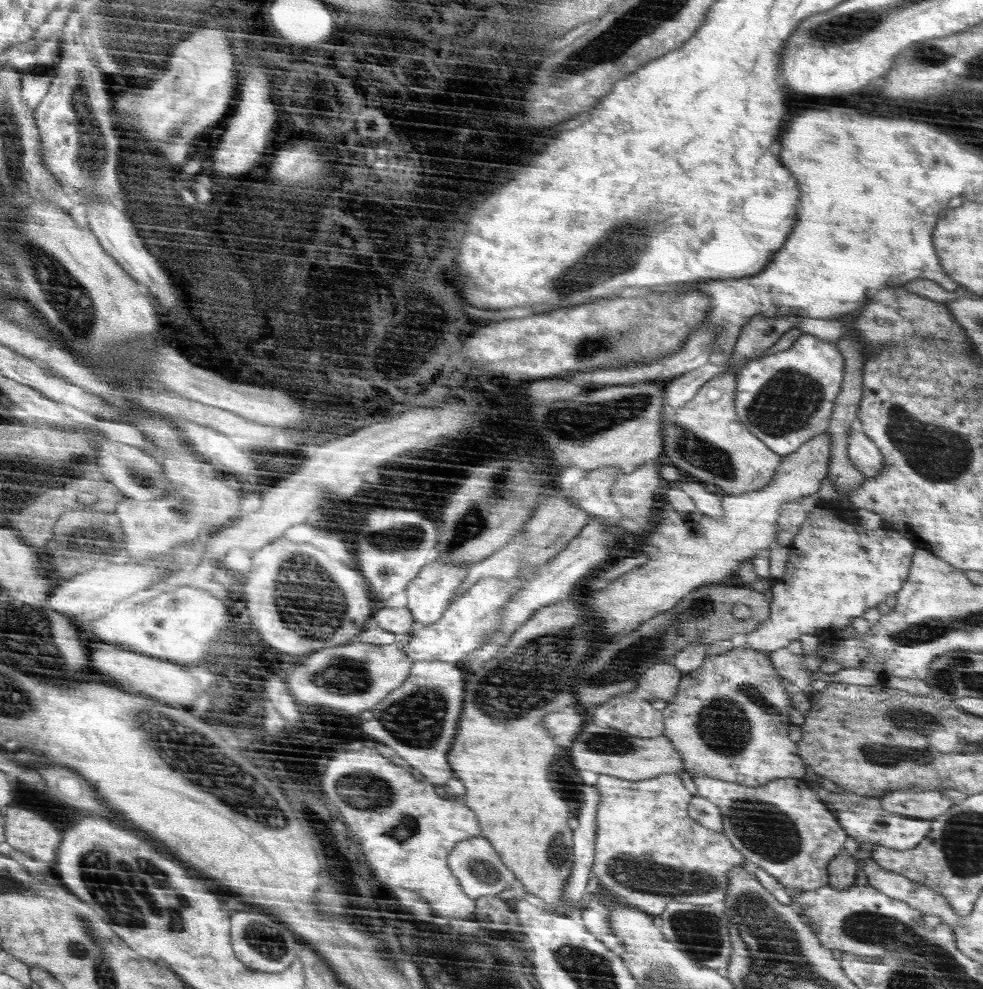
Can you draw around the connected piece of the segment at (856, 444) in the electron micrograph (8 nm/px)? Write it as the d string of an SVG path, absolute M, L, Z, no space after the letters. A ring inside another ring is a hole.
M857 424L850 428L847 451L854 468L867 478L878 477L880 471L884 469L883 454Z

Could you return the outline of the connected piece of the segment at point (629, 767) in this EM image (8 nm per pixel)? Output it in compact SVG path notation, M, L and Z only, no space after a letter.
M586 722L568 750L578 770L591 770L627 781L646 780L661 774L680 774L685 770L679 751L663 734L642 738L599 722Z

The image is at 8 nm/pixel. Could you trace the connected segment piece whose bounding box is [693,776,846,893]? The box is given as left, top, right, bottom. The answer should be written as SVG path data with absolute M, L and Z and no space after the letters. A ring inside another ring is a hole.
M695 776L694 784L698 795L713 802L723 814L723 832L753 867L768 872L786 889L812 891L829 884L828 864L840 854L840 848L846 840L846 830L840 828L828 808L818 800L816 791L810 790L807 778L776 778L760 786L746 786L735 782L726 782L707 776Z

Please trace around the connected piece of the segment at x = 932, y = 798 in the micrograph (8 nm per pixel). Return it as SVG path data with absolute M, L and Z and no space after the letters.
M898 790L886 793L879 801L884 810L929 821L942 816L955 805L941 791Z

